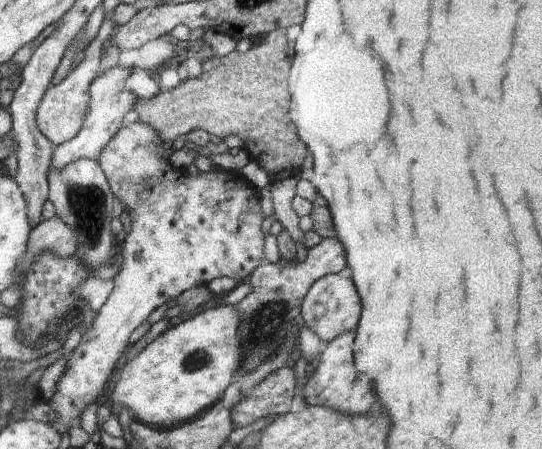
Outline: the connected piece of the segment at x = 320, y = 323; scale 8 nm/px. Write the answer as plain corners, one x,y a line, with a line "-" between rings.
327,274
313,285
303,301
304,324
317,333
320,341
329,343
343,333
353,331
357,327
361,315
361,301
353,287
353,281
349,277
341,277
339,274

